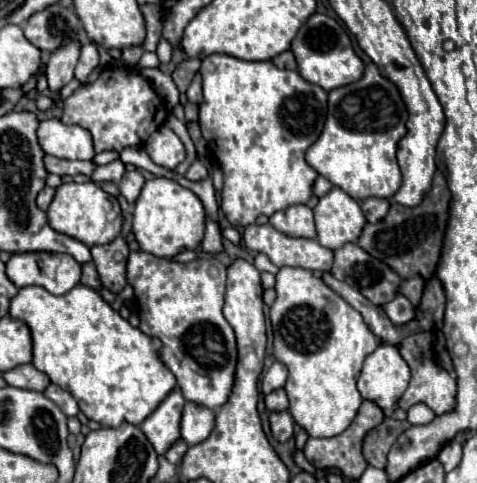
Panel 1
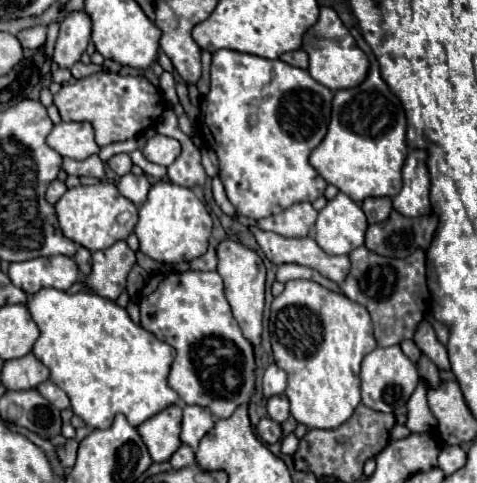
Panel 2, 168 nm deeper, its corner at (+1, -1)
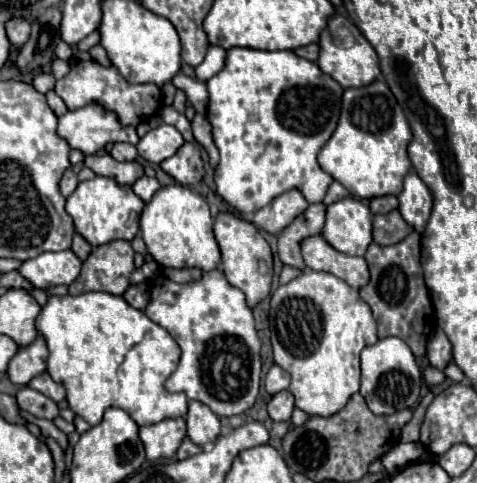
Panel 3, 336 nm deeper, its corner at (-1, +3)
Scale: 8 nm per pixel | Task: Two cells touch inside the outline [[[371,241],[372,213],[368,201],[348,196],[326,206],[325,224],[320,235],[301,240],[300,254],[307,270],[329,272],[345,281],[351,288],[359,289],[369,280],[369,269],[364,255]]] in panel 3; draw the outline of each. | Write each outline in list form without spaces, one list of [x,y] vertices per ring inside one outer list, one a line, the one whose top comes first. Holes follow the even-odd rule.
[[[348,196],[326,206],[325,224],[320,235],[335,250],[364,257],[373,241],[368,201]]]
[[[321,235],[301,240],[300,254],[307,270],[329,272],[351,288],[362,288],[369,280],[369,269],[364,257],[349,256],[335,250]]]

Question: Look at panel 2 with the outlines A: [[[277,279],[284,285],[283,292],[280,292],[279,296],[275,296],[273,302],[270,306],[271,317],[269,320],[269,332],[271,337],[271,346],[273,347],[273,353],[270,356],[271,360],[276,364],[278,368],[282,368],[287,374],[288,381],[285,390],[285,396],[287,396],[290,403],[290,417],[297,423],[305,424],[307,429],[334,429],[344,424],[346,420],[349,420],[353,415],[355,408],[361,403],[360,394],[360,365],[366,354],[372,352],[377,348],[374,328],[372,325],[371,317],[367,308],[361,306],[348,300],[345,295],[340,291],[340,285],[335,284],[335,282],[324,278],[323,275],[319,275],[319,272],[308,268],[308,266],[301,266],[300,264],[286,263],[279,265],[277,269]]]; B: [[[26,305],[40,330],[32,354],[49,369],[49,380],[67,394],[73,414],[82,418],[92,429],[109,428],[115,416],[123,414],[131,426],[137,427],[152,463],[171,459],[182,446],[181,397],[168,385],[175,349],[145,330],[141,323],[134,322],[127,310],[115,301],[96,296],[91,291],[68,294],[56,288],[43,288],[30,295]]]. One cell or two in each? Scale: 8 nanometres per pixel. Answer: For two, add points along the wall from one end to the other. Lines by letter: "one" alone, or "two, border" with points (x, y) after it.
A: two, border (284, 285), (289, 279), (305, 278), (312, 279), (335, 291), (340, 291)
B: two, border (180, 404), (165, 407), (145, 419), (137, 427)

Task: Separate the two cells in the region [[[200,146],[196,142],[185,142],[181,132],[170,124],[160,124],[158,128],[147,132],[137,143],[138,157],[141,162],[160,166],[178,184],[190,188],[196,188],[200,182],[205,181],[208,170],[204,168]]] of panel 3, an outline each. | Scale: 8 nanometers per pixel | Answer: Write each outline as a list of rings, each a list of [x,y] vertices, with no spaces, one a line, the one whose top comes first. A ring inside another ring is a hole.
[[[162,123],[139,139],[137,143],[139,160],[158,166],[163,160],[171,158],[184,143],[181,132],[175,126]]]
[[[185,142],[179,150],[163,160],[159,165],[178,184],[190,188],[196,188],[200,182],[205,181],[208,170],[204,168],[200,146],[196,142]]]

